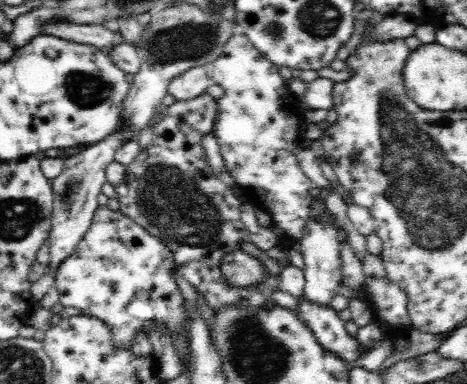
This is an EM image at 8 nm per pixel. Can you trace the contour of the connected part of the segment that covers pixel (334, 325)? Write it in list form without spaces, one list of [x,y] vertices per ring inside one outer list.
[[[302,296],[298,299],[301,319],[327,352],[333,352],[349,364],[363,356],[361,343],[349,336],[339,311],[329,306],[317,306]]]

